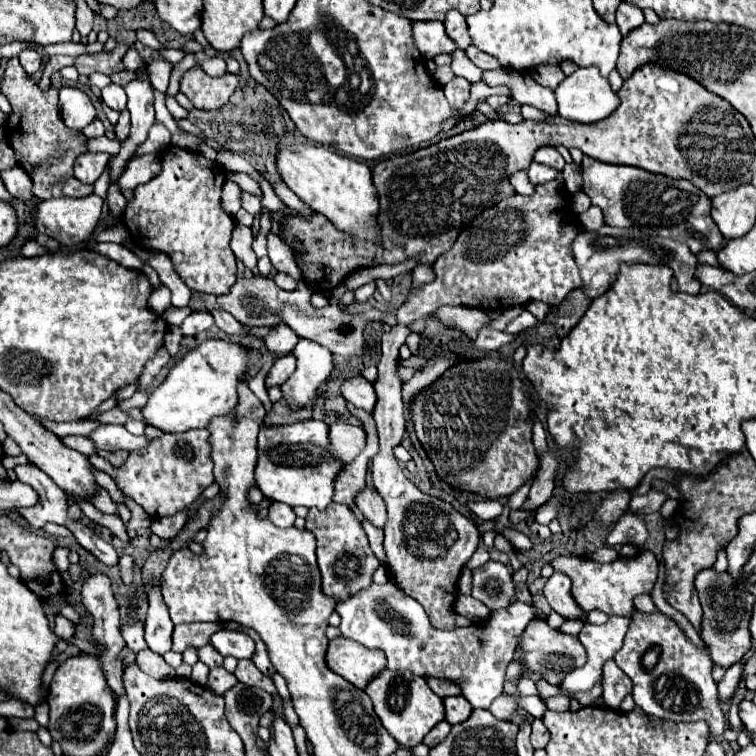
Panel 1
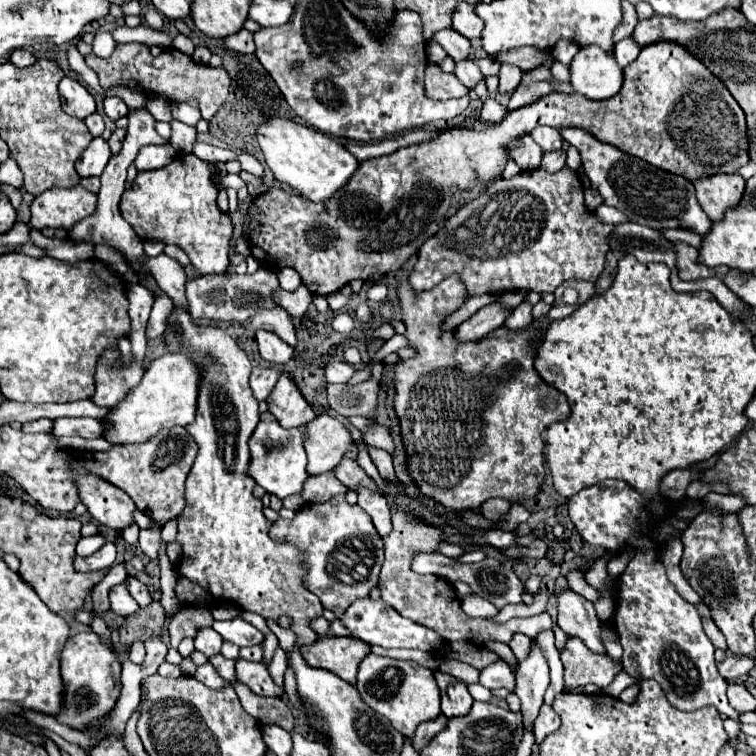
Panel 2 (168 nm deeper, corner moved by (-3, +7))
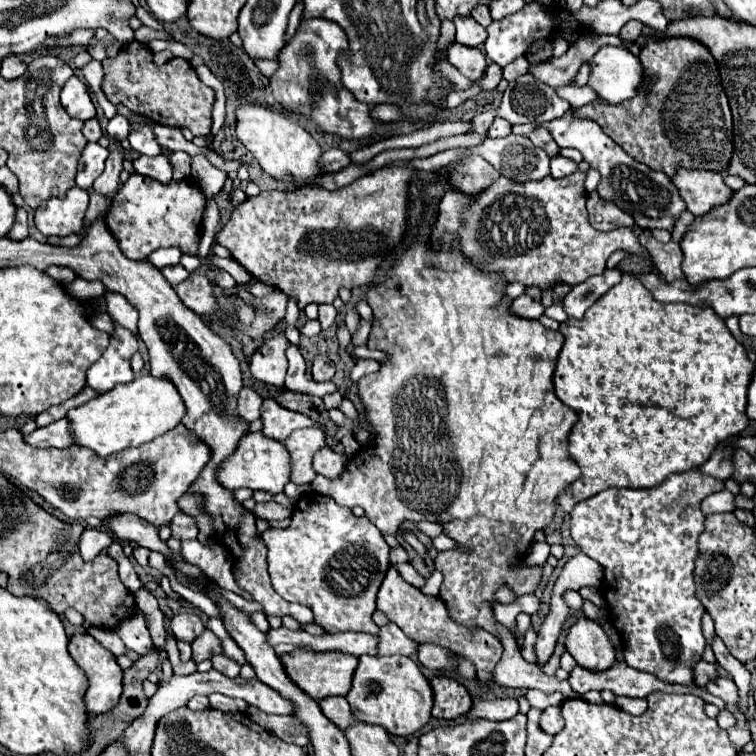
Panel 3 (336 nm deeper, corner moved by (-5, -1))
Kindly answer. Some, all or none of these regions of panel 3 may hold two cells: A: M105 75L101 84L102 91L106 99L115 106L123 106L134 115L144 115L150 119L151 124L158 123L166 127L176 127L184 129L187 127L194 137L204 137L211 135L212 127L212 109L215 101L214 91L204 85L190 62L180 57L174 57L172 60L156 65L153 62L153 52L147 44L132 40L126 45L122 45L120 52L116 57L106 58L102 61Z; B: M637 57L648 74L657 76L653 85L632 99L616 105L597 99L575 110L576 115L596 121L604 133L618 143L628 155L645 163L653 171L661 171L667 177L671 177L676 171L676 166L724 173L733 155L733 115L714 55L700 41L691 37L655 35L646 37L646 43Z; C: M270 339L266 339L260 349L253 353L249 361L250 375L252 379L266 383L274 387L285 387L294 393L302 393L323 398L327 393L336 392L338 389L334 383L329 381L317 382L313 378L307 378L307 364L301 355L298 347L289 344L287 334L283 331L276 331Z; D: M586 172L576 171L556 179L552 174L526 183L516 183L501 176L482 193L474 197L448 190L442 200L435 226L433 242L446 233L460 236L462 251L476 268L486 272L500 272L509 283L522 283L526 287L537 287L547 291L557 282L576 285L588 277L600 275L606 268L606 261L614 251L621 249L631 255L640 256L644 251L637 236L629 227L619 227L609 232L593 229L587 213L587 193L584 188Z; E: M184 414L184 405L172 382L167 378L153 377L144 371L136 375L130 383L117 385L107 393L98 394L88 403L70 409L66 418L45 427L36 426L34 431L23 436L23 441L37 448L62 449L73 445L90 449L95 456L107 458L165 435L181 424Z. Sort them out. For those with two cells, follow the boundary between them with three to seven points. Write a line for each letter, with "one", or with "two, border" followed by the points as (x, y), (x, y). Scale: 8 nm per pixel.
A: one
B: one
C: two, border (289, 344), (286, 350), (288, 365), (283, 385)
D: one
E: two, border (66, 417), (68, 421), (67, 430), (71, 434), (72, 444)

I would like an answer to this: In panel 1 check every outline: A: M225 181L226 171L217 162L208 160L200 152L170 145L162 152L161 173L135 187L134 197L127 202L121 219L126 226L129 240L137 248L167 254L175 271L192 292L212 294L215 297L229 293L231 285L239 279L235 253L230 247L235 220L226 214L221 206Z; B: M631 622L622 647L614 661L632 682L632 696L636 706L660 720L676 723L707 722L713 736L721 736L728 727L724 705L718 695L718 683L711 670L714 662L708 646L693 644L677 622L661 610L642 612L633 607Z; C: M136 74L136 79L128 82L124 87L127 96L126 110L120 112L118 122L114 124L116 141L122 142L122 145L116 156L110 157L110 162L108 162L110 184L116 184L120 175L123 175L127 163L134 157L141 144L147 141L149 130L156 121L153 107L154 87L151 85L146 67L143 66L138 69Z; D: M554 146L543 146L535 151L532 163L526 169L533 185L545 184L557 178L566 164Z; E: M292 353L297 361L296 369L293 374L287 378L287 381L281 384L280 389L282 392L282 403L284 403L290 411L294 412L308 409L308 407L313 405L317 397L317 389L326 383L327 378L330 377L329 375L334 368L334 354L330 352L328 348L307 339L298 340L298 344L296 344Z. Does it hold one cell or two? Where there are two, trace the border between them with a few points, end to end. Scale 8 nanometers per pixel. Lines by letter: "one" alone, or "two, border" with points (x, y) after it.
A: one
B: one
C: two, border (126, 108), (129, 115), (129, 131), (121, 141)
D: two, border (532, 161), (554, 167), (560, 172)
E: one

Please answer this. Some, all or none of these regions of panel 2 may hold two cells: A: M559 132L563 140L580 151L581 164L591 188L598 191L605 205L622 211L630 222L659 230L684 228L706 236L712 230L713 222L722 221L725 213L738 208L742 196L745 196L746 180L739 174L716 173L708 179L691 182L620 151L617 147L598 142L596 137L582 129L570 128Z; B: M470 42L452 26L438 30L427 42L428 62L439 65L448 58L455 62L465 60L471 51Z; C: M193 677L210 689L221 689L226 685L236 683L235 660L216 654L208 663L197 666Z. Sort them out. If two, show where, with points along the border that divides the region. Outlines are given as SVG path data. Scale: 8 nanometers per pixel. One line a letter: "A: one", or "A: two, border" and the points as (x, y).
A: two, border (694, 182), (693, 186), (697, 201), (712, 222)
B: two, border (429, 40), (436, 43), (449, 57)
C: two, border (209, 661), (217, 674), (229, 683)

